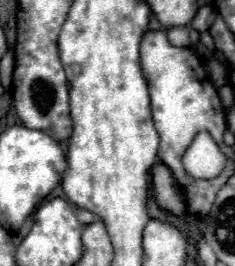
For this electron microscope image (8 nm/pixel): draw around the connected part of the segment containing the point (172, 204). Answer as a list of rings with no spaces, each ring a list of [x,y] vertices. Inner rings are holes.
[[[164,163],[152,167],[152,197],[168,215],[186,215],[186,205],[174,185],[172,173]]]

